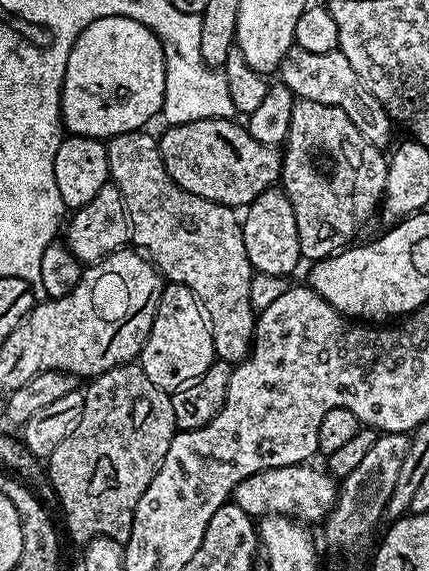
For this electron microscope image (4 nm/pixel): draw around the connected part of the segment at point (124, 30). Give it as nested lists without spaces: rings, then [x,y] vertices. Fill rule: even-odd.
[[[123,16],[94,18],[92,24],[75,40],[64,68],[61,121],[70,135],[108,140],[116,134],[148,127],[148,122],[161,113],[165,99],[165,49],[151,28],[139,24],[139,20]]]

